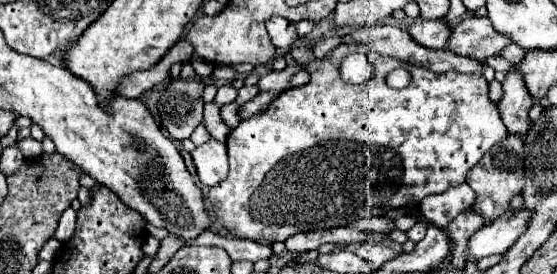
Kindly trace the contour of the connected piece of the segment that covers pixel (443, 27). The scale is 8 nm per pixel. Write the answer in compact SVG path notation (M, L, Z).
M418 17L412 27L408 29L408 33L412 35L412 39L416 43L420 43L422 47L428 49L442 49L446 47L446 41L450 39L450 25L446 25L444 21L426 21L422 17Z

